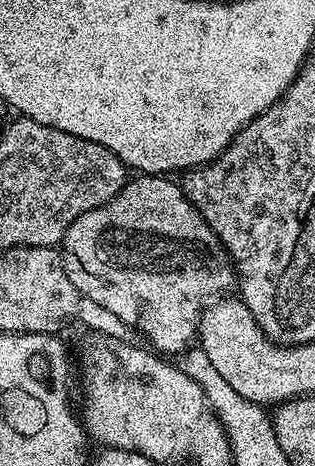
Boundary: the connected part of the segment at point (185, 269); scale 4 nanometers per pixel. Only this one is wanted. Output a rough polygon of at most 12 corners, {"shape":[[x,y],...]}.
{"shape":[[131,176],[61,239],[79,295],[162,355],[236,270],[181,184]]}

